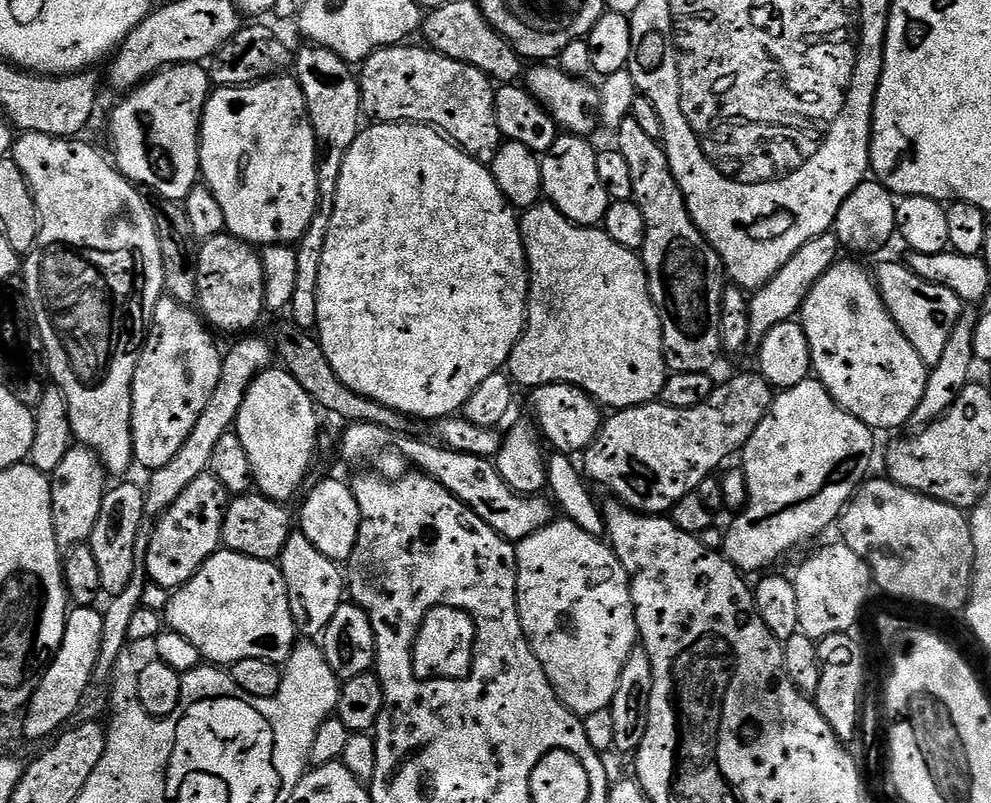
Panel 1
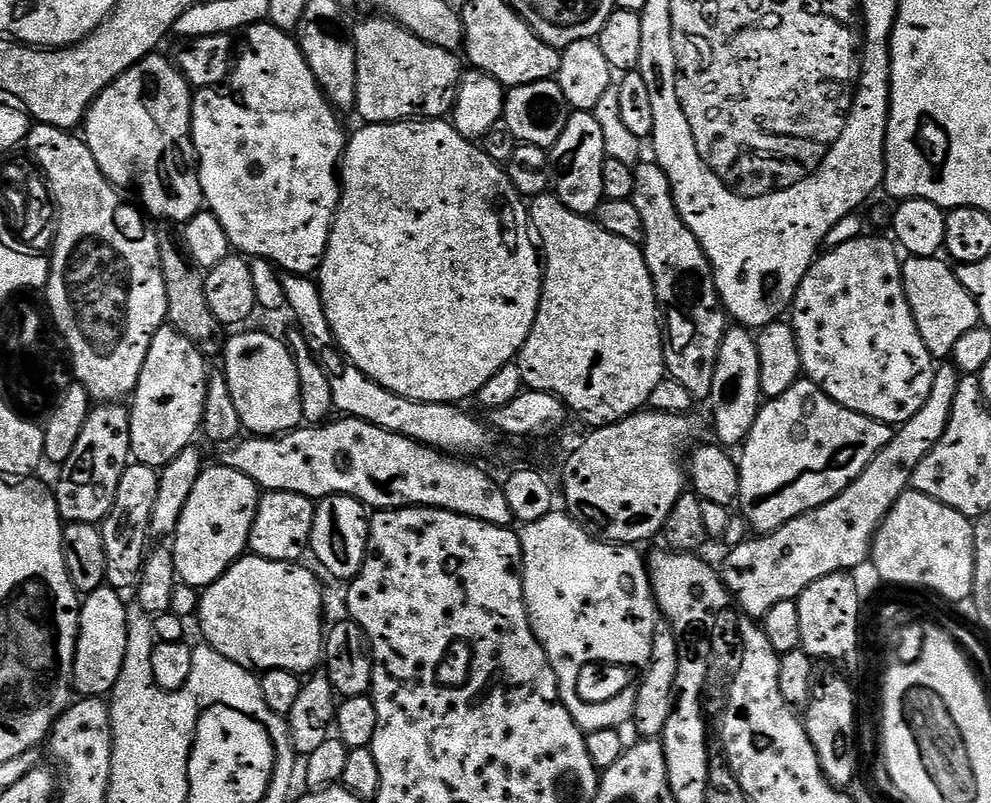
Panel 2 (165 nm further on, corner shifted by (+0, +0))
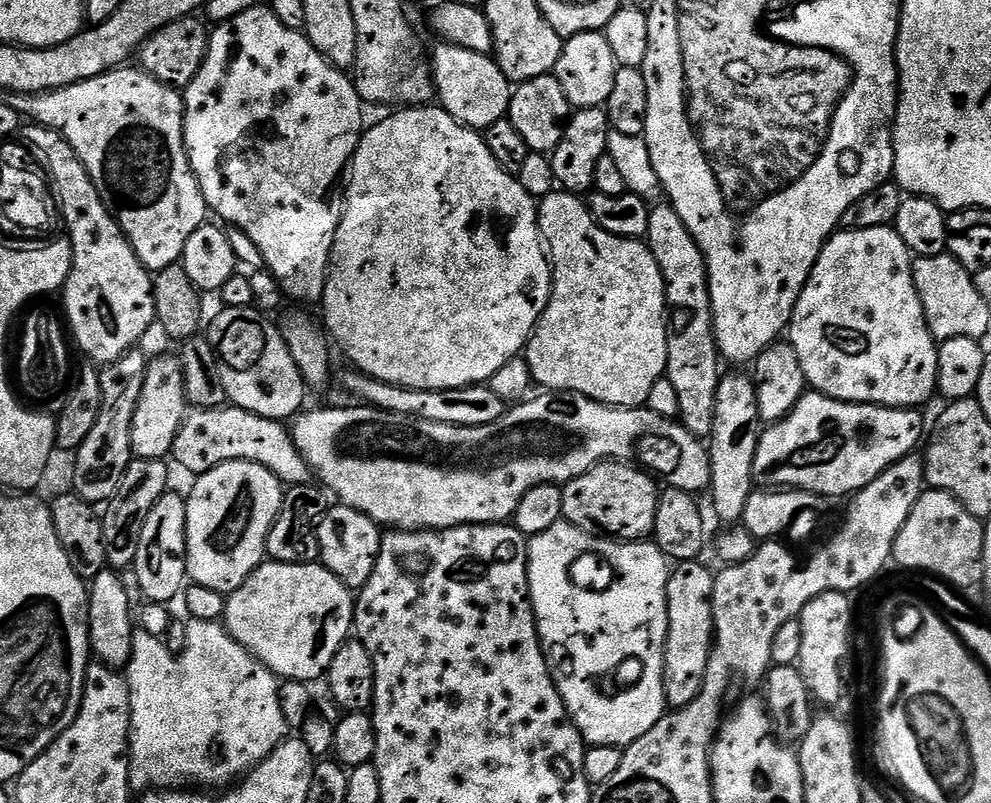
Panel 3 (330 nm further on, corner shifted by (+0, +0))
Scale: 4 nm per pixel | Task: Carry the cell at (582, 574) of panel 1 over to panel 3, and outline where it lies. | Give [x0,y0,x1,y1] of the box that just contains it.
[528,518,670,749]

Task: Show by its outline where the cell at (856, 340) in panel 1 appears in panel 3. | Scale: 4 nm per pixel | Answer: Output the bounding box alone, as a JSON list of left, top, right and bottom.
[790,227,940,409]

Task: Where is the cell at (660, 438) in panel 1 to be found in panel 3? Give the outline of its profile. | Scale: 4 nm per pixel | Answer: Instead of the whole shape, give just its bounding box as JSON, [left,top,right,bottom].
[562,462,660,542]

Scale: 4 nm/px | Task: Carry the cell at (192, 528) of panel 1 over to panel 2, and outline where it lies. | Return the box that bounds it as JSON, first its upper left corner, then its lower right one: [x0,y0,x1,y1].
[170,466,261,590]

